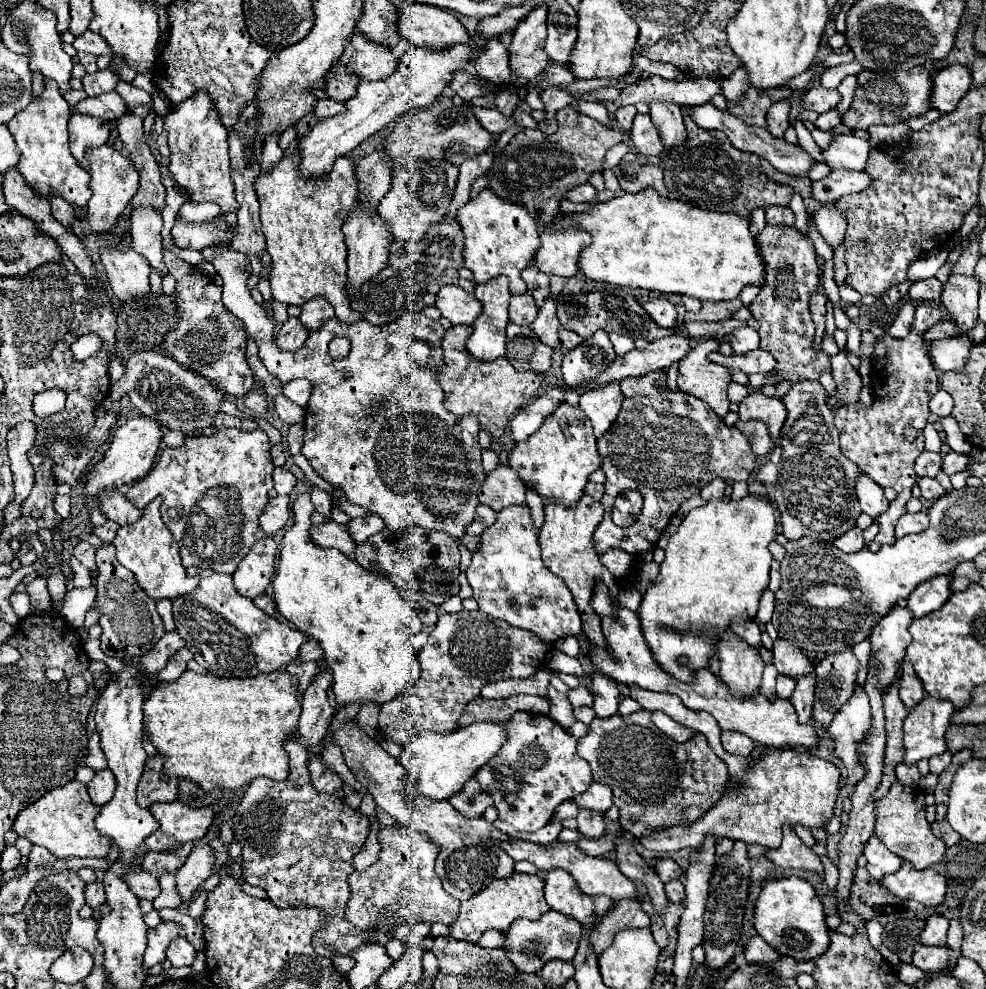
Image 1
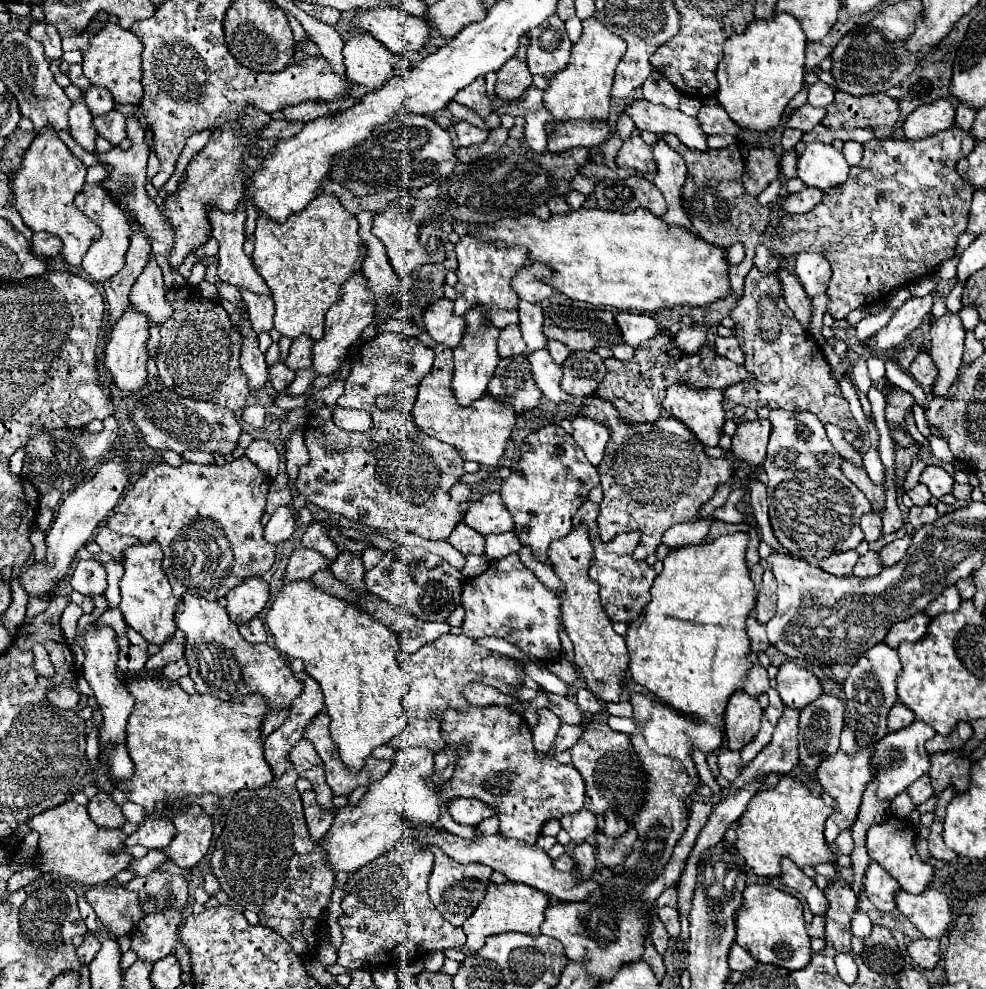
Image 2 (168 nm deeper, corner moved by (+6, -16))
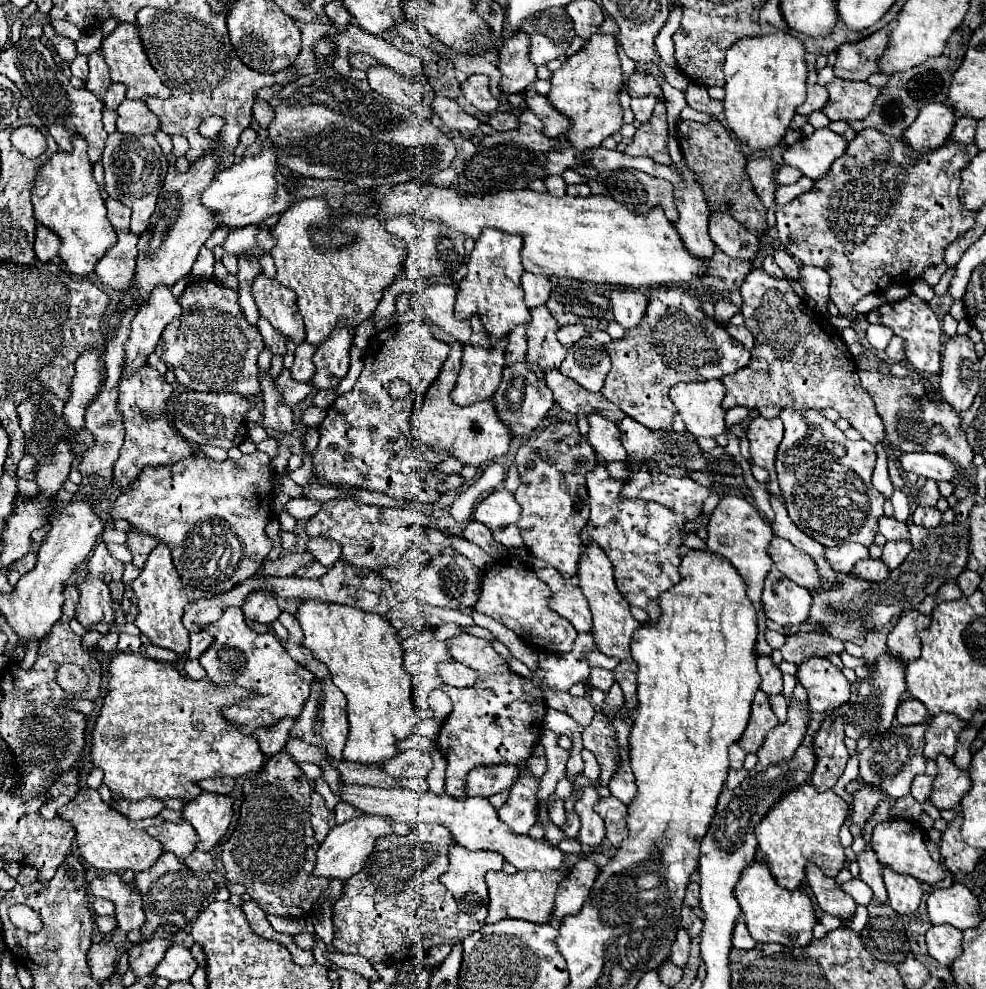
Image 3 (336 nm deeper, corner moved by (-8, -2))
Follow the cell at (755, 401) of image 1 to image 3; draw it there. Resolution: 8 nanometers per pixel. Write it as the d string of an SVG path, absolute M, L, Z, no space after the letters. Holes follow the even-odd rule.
M762 416L754 418L746 430L746 436L750 440L750 458L756 466L768 470L770 478L766 482L766 490L770 496L776 496L782 500L782 492L776 482L776 470L774 470L774 460L776 460L776 450L782 440L782 420L766 420Z

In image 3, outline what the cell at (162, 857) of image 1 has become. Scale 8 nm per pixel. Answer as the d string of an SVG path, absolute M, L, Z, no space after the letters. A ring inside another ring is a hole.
M164 852L162 858L158 858L158 862L150 870L138 872L134 876L134 886L140 890L140 896L144 902L146 922L140 928L144 940L150 940L152 934L162 924L172 926L174 932L184 930L186 924L190 924L198 918L204 904L210 902L214 898L214 892L216 892L216 884L210 878L210 874L190 870L182 860L174 858L174 854L170 854L170 852Z

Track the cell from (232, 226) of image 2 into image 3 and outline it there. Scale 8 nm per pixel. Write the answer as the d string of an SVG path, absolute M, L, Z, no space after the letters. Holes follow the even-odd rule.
M260 274L252 284L252 296L260 314L294 346L306 340L304 320L296 308L296 294L284 288L278 280Z

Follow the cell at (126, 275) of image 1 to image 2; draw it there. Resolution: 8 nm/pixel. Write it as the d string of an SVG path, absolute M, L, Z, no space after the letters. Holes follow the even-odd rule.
M128 304L128 310L124 310L124 314L118 318L118 322L114 324L112 332L110 332L110 340L106 346L106 368L112 372L116 386L124 392L136 390L142 384L146 384L146 360L148 360L148 352L146 352L146 342L150 338L150 326L148 326L148 318L138 312L134 308L134 304Z

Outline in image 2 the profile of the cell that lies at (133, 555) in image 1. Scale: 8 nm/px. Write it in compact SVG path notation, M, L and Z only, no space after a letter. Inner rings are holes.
M150 542L150 544L138 544L126 548L122 554L122 566L126 570L120 580L120 594L122 594L120 610L124 614L124 620L132 628L136 628L136 632L140 632L148 642L162 646L166 638L172 636L176 630L174 614L176 614L178 598L172 594L172 586L162 568L160 544Z

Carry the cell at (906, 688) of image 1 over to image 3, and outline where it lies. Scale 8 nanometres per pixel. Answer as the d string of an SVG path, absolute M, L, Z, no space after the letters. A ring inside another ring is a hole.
M906 700L898 706L896 720L902 726L922 724L922 722L926 722L926 706L922 706L922 702L918 702L918 700Z

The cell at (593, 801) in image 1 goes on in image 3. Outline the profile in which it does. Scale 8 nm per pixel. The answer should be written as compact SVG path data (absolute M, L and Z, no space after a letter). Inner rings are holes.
M588 786L588 788L584 788L584 796L574 806L574 810L578 810L580 820L582 820L582 828L580 828L578 840L584 846L600 846L604 836L606 836L604 820L592 808L596 802L598 802L598 792L596 792L596 788Z

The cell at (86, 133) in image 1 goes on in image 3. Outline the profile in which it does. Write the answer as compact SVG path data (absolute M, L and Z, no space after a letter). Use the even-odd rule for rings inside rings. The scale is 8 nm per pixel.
M100 48L88 56L88 66L90 66L90 74L86 80L86 88L90 92L94 92L98 98L102 98L102 90L106 90L106 86L110 86L110 72L102 58Z

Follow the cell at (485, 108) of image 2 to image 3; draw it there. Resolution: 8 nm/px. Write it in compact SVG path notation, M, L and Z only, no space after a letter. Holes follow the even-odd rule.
M472 74L464 84L460 84L464 98L484 114L490 114L498 108L498 100L488 90L488 80L488 76Z

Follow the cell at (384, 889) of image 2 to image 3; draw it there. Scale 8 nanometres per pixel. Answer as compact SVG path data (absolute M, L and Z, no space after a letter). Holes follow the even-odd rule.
M420 824L412 828L406 836L378 838L364 868L344 884L340 898L332 906L334 950L342 954L360 954L372 964L398 962L408 958L420 958L438 944L462 944L466 936L476 932L480 924L462 910L458 910L452 894L438 880L448 870L448 848L452 844L454 838L450 830L438 824Z

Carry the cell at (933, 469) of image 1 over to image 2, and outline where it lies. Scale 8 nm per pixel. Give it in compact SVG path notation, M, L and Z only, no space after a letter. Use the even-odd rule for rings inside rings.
M916 484L916 486L908 492L908 496L912 498L912 502L914 502L916 506L924 506L924 504L928 504L928 500L930 500L930 492L928 492L928 488L924 488L924 484Z

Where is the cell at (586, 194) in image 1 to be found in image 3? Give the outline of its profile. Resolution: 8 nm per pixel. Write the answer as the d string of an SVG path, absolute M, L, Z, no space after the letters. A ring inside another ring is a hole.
M546 176L544 184L552 196L564 196L566 194L566 184L564 184L562 176Z

